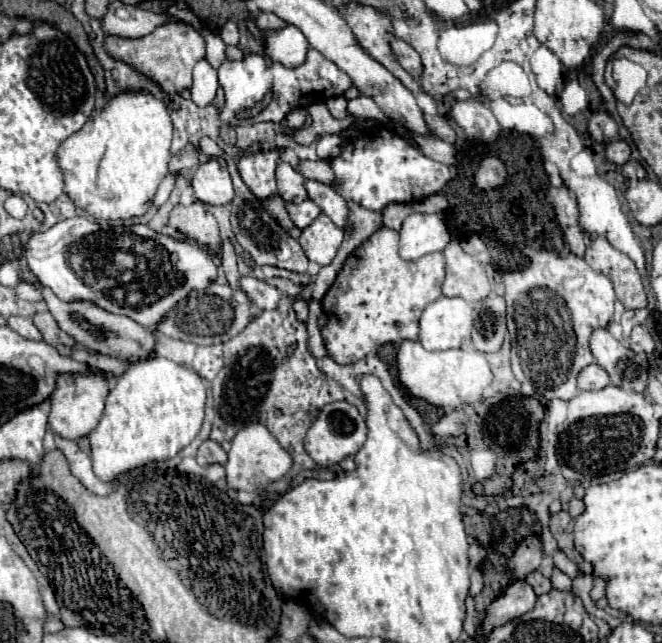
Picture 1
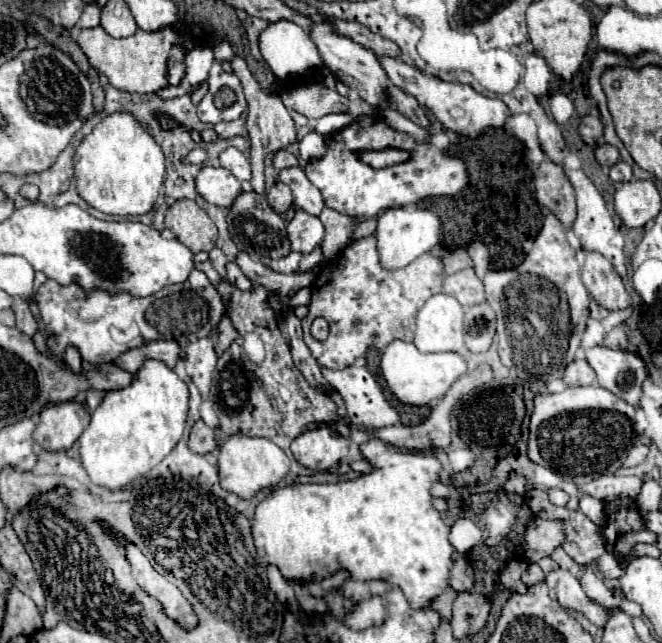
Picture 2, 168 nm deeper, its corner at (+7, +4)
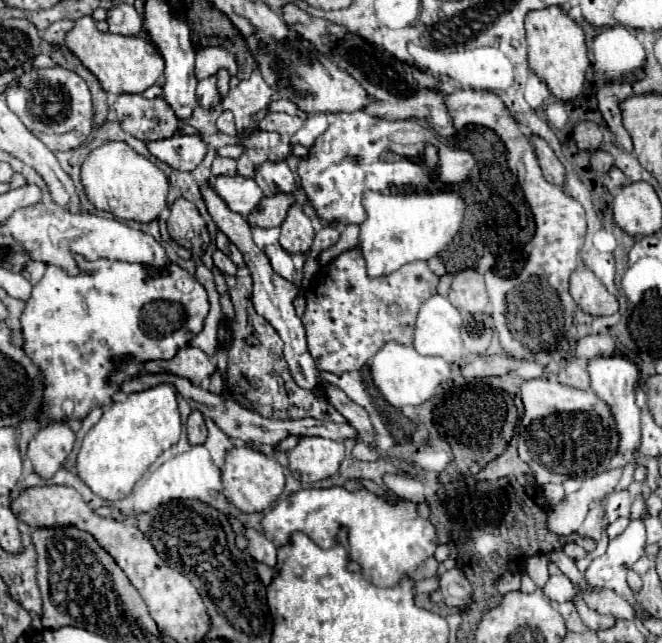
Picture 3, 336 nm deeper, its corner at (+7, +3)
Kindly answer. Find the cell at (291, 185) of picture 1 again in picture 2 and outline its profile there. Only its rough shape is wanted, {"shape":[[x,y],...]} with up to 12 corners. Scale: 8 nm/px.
{"shape":[[282,182],[268,190],[268,204],[286,214],[294,204],[292,190]]}

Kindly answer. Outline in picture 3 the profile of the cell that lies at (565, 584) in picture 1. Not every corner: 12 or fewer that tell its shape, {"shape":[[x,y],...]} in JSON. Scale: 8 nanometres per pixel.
{"shape":[[552,575],[544,587],[552,601],[574,601],[578,589],[566,575]]}

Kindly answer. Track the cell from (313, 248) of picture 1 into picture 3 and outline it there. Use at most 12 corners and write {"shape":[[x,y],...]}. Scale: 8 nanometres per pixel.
{"shape":[[292,205],[282,223],[280,245],[306,253],[314,241],[310,217]]}

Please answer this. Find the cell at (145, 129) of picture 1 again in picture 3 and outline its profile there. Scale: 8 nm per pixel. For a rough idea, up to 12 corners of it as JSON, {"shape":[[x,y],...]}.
{"shape":[[124,141],[90,151],[88,201],[148,223],[166,207],[168,179]]}

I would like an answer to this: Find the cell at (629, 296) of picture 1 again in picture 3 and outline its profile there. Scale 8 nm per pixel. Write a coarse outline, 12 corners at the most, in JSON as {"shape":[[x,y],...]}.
{"shape":[[588,269],[570,277],[570,293],[590,315],[612,315],[618,299]]}

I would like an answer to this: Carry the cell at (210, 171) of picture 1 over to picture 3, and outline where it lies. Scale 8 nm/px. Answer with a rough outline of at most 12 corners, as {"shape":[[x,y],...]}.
{"shape":[[220,175],[212,187],[228,209],[248,215],[262,199],[256,181]]}

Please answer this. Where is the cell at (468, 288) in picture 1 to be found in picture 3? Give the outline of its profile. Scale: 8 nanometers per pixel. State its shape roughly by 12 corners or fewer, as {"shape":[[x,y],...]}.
{"shape":[[458,271],[448,299],[460,313],[488,307],[484,277]]}

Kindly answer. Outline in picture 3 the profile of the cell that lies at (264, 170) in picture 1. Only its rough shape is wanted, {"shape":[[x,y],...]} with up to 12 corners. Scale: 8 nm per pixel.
{"shape":[[216,157],[214,175],[236,175],[236,161]]}

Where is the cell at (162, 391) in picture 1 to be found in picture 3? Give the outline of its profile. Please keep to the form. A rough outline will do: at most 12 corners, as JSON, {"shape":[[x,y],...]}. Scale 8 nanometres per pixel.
{"shape":[[160,383],[104,409],[78,451],[80,479],[124,499],[182,431]]}

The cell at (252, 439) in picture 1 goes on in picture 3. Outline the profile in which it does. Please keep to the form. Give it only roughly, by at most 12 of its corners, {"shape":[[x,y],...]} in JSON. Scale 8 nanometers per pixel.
{"shape":[[248,445],[222,467],[224,497],[244,513],[268,509],[284,469]]}

